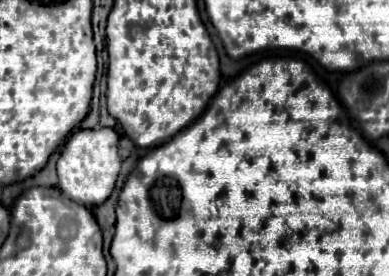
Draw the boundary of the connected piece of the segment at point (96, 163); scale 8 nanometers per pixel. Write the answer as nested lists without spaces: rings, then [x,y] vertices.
[[[109,127],[75,131],[67,139],[57,159],[57,175],[59,175],[61,193],[85,207],[97,207],[105,203],[105,199],[111,195],[115,187],[115,181],[121,169],[117,147],[119,147],[119,135]]]

